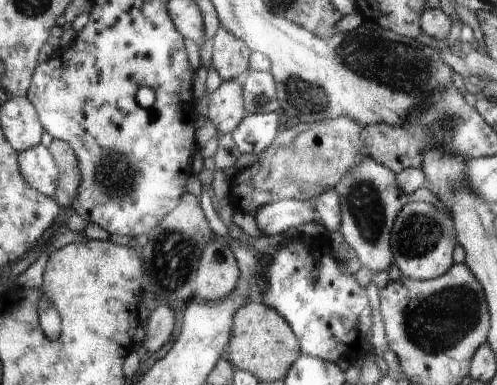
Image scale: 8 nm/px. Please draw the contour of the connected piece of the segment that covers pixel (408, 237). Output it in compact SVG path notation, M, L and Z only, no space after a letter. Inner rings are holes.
M414 201L401 209L394 220L392 248L394 261L397 262L403 277L418 281L444 276L453 267L454 253L458 253L457 228L454 217L427 201Z

